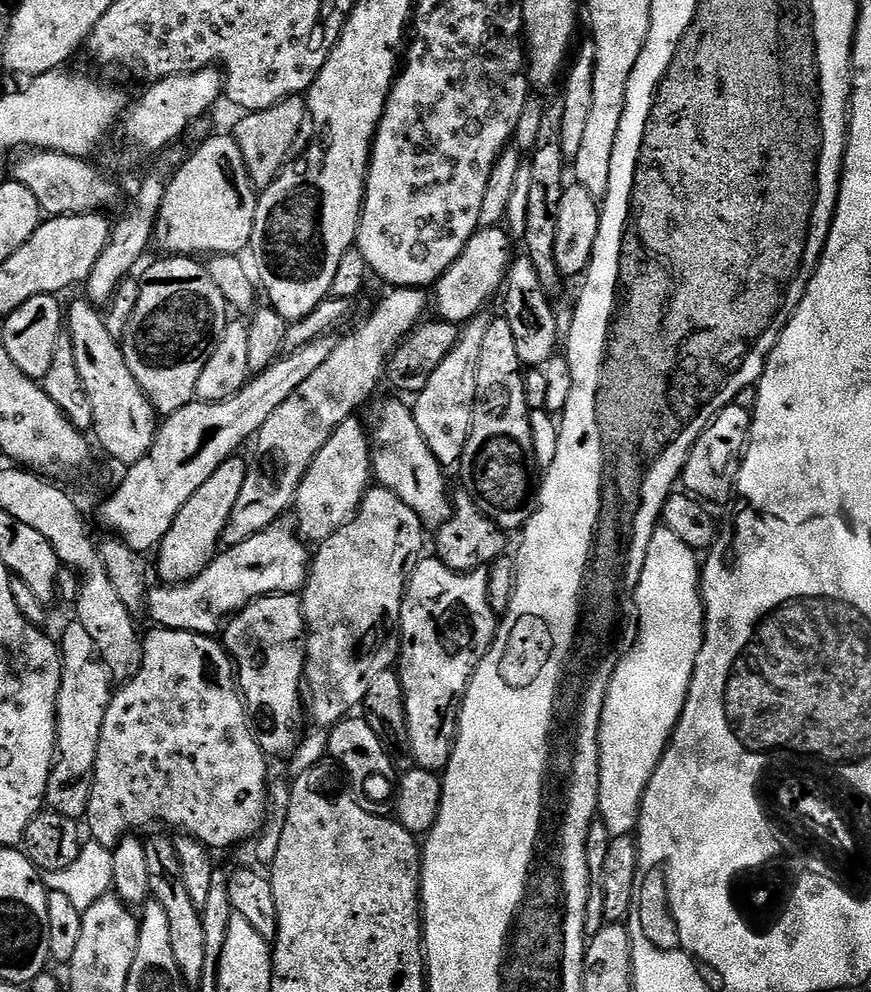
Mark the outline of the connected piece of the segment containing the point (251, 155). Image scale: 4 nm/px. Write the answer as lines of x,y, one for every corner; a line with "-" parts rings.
291,96
270,106
270,110
249,112
241,117
234,129
234,135
242,150
242,158
246,162
246,170
252,185
258,190
263,190
270,187
277,176
285,171
287,164
284,163
287,162
288,155
291,154
292,147
304,128
304,120
306,124
309,119
308,101
304,96

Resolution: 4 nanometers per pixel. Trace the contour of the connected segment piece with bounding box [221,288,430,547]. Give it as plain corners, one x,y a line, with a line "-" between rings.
392,288
388,290
376,309
349,336
341,335
337,339
334,354
330,354
330,358
326,358
326,362
322,362
322,366
318,366
318,370
314,370
314,374
310,374
310,378
306,378
306,382
302,382
302,386
298,386
298,390
294,390
294,394
290,394
290,398
286,398
286,402
282,402
282,406
278,406
278,410
270,414
270,418
266,418
266,422
254,437
256,461
254,459
251,461
245,485
238,494
237,505
234,506
234,511
222,534
221,541
227,547
244,542
279,521
286,508
289,509
295,503
298,486
306,470
310,470
318,450
326,446
330,434
334,434
334,430
338,430
342,422
353,419
359,413
356,411
371,398
376,383
385,379
388,360
392,357
393,350
429,315
427,312
430,312
430,296
425,289

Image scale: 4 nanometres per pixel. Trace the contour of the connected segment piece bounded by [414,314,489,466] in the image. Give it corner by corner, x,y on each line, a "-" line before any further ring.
481,314
461,327
454,350
442,358
438,370
430,374
428,385
415,397
418,430
422,430
422,438
426,438
426,446
430,446
434,458
445,466
459,465
472,433
472,410
477,405
478,358
482,358
482,341
488,321
489,317

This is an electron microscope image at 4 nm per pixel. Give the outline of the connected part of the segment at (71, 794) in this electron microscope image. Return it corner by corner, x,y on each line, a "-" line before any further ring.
79,622
58,636
64,665
62,686
56,699
56,758
52,762
44,799
47,807
66,818
79,821
87,817
94,782
94,762
98,758
98,738
102,738
102,718
114,695
112,671
98,654
94,638

